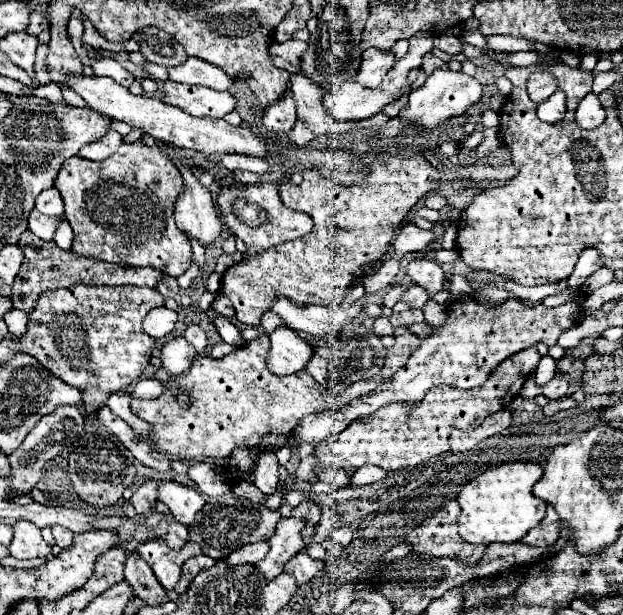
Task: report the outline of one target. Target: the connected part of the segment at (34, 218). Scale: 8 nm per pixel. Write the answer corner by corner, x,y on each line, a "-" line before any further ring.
32,210
28,216
28,230
36,234
40,240
50,242
54,238
54,230
60,220
52,220
50,216
40,216
40,212

